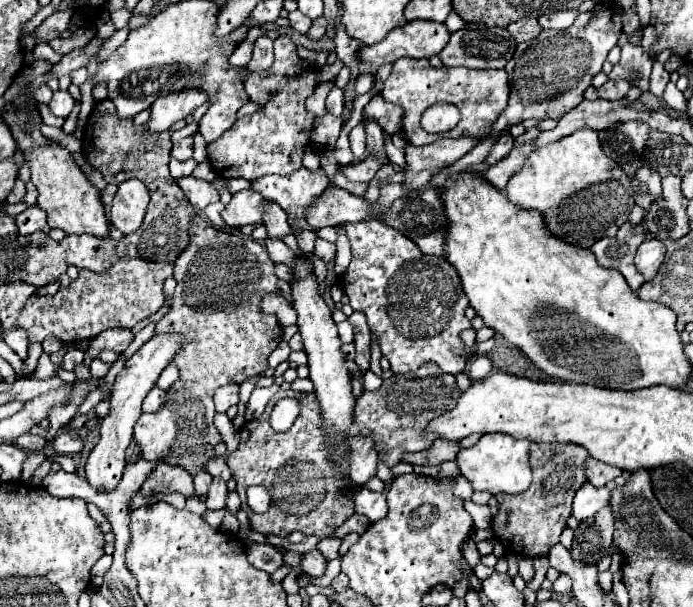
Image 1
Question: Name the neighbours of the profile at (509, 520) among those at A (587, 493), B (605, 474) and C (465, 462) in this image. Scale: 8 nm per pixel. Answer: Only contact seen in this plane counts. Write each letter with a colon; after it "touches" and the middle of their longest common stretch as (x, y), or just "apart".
A: touches (574, 497)
B: touches (585, 469)
C: touches (531, 476)

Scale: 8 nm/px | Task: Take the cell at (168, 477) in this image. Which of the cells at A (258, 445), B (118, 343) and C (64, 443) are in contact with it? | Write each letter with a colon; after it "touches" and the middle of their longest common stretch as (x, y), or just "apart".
A: apart
B: apart
C: apart

